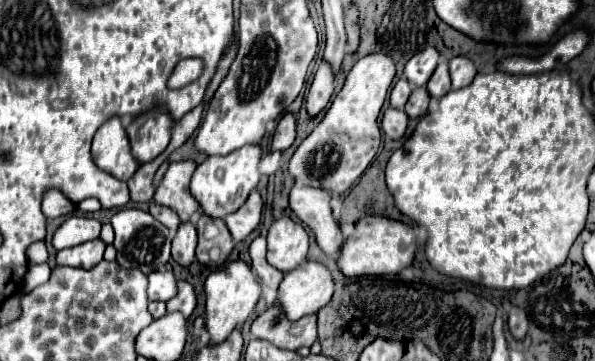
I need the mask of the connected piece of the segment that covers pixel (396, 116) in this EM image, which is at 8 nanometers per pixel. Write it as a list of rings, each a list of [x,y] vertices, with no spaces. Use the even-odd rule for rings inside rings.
[[[388,108],[382,116],[382,130],[388,138],[398,140],[404,136],[408,126],[408,116],[404,110],[396,110],[396,108]]]

